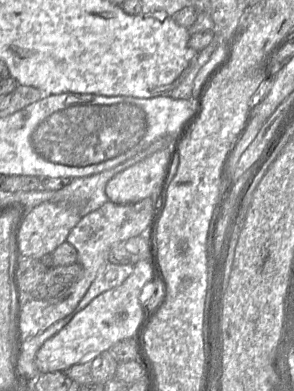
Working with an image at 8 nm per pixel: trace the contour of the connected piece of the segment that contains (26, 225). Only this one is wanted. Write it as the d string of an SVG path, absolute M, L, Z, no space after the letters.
M44 202L29 210L19 233L18 251L20 256L40 258L52 253L59 245L67 240L70 231L82 217L76 209L58 203Z

